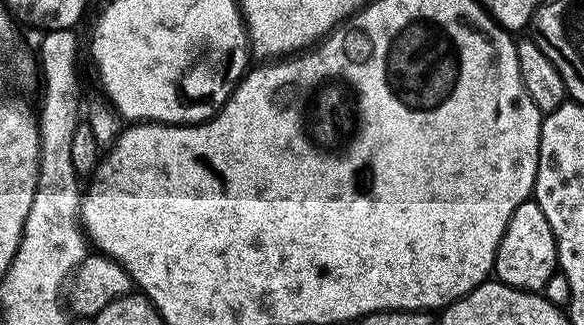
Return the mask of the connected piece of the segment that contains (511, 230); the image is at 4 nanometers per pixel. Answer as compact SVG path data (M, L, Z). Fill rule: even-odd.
M532 199L519 203L497 248L497 258L493 264L496 280L516 289L541 291L558 269L557 240L551 231L551 223L547 223L547 215L543 215L543 207Z

